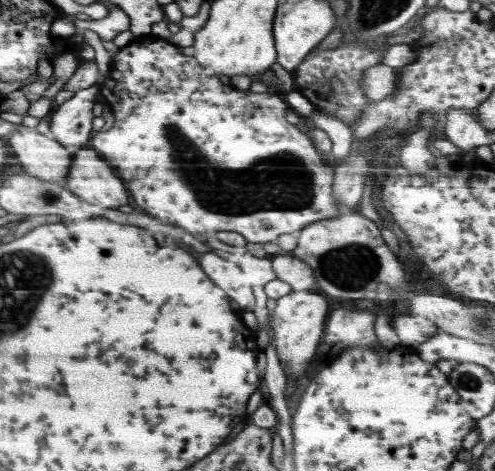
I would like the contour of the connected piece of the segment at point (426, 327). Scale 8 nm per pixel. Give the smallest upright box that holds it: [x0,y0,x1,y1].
[391,315,438,347]

